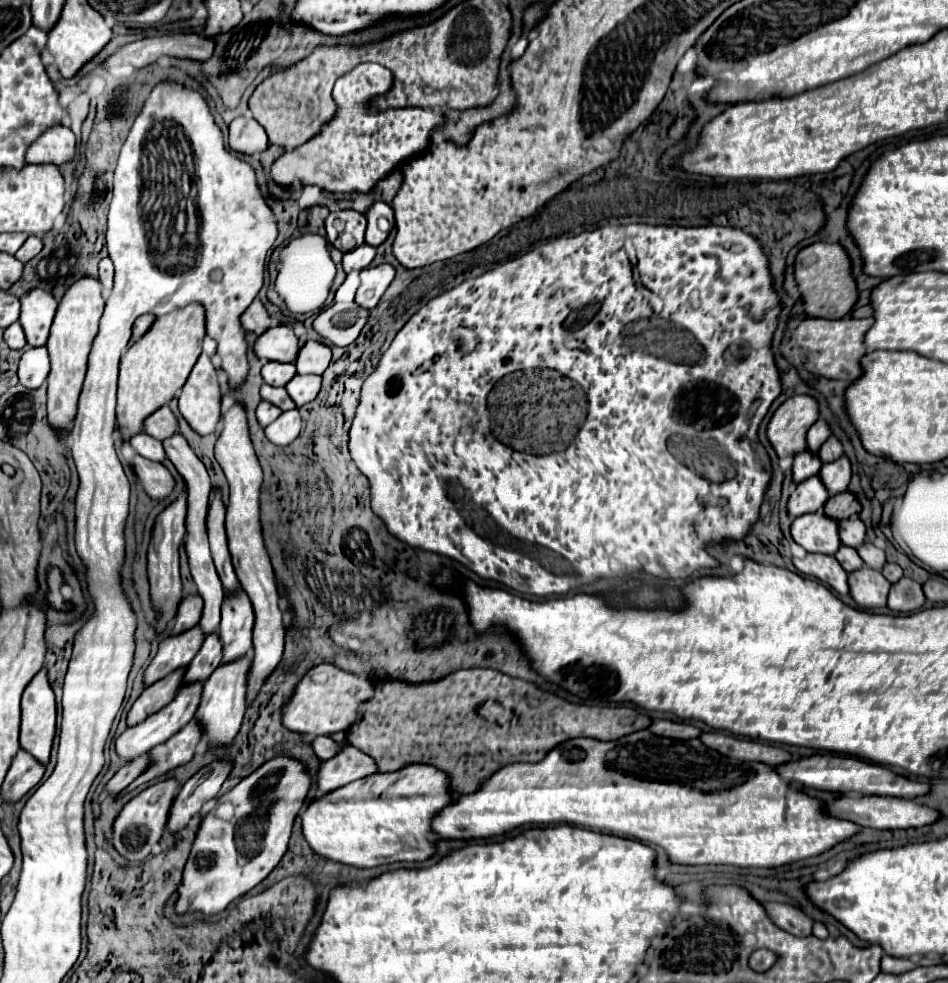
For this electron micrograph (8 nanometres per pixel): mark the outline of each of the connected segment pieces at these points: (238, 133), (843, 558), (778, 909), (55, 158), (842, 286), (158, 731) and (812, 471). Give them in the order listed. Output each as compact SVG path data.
M240 116L230 124L228 146L238 154L254 156L268 148L268 136L252 116Z
M840 546L840 550L834 556L836 556L836 560L842 564L842 568L846 572L854 572L854 570L864 566L862 558L858 556L858 552L854 548L850 548L850 546Z
M764 902L762 904L768 918L784 932L794 936L810 936L812 934L812 920L806 916L798 906L782 904L782 902Z
M54 126L42 134L26 154L28 164L64 166L76 158L76 136L66 126Z
M816 242L812 246L806 246L796 256L794 274L798 282L804 282L806 314L814 318L840 320L852 312L858 300L858 290L856 290L856 280L852 276L852 264L844 246L828 242Z
M190 682L190 684L180 686L180 690L176 692L176 696L174 696L174 700L170 704L166 704L162 710L154 712L144 722L140 722L136 726L130 726L120 738L116 738L116 750L118 750L120 758L124 762L130 762L132 758L136 758L140 754L150 752L154 746L164 744L174 732L178 732L180 728L184 728L194 718L194 710L198 710L198 702L202 698L202 686L204 686L202 682Z
M804 450L804 452L798 452L794 456L794 482L802 482L810 476L816 476L822 468L822 460L818 458L818 454L810 454L810 450Z

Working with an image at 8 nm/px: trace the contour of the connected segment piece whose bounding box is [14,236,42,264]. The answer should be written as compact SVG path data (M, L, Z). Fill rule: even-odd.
M30 236L26 242L24 242L24 246L14 254L22 264L26 264L30 258L34 258L38 252L42 250L42 240L38 238L38 236Z

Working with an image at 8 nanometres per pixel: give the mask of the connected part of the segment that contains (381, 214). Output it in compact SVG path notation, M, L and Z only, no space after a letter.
M376 202L370 210L368 210L368 228L366 228L366 244L370 246L380 246L390 230L394 228L394 212L388 204L384 202Z

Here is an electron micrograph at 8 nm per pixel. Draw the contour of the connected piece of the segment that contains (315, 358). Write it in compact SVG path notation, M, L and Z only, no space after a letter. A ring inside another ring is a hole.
M308 340L302 346L298 360L296 360L298 374L322 374L328 368L330 358L332 358L330 346L316 342L316 340Z

